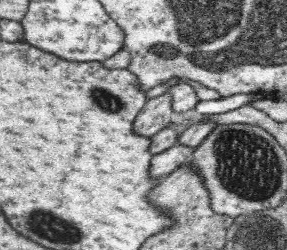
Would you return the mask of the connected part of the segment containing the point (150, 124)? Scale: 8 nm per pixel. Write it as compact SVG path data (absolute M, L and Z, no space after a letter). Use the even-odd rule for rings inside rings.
M162 94L146 101L142 111L134 119L133 131L138 137L152 138L156 133L172 125L172 99Z

